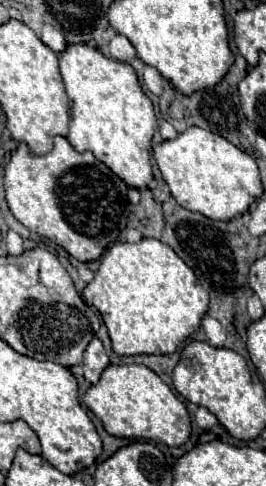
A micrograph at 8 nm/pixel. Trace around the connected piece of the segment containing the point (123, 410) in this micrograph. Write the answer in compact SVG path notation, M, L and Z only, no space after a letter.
M108 365L100 381L84 393L84 405L102 421L104 429L116 437L156 441L168 447L178 447L190 437L186 405L146 365Z

